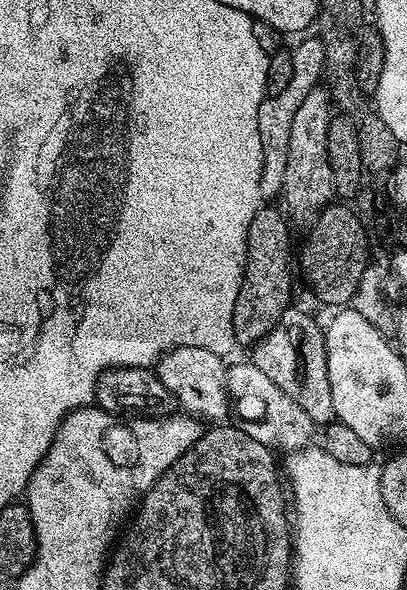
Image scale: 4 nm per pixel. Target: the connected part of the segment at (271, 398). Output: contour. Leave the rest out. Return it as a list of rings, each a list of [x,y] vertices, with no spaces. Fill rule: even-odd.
[[[250,361],[244,363],[231,363],[227,369],[227,393],[232,400],[240,399],[243,403],[259,403],[259,411],[263,414],[264,423],[246,423],[242,424],[243,431],[253,437],[253,441],[261,441],[261,445],[272,449],[278,449],[283,453],[292,451],[302,451],[316,438],[317,424],[301,409],[301,405],[294,403],[257,365]]]

